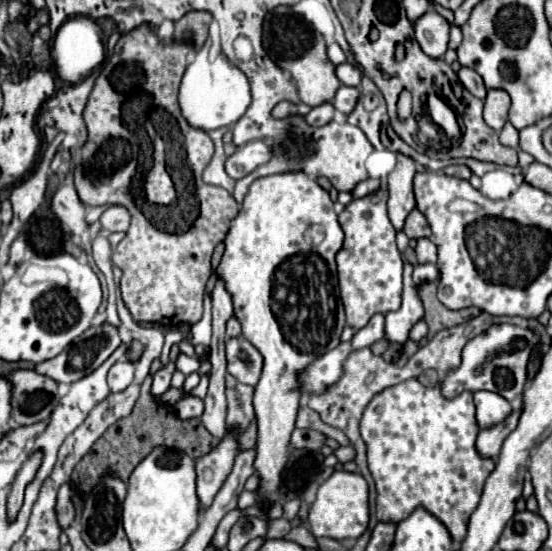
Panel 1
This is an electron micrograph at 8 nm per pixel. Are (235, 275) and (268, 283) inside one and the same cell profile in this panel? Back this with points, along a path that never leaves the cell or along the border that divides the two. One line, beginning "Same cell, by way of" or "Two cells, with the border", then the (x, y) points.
Same cell, by way of (251, 277)

